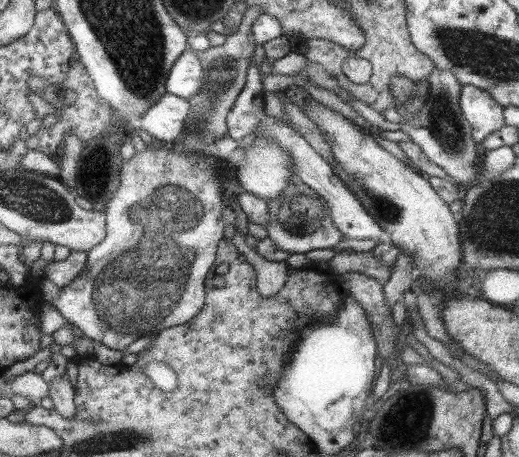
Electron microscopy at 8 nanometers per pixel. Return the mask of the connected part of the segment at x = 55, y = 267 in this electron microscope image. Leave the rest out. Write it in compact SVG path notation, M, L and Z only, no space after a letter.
M71 251L64 261L44 263L44 279L50 278L59 288L68 285L80 276L88 261L88 254L84 251Z

